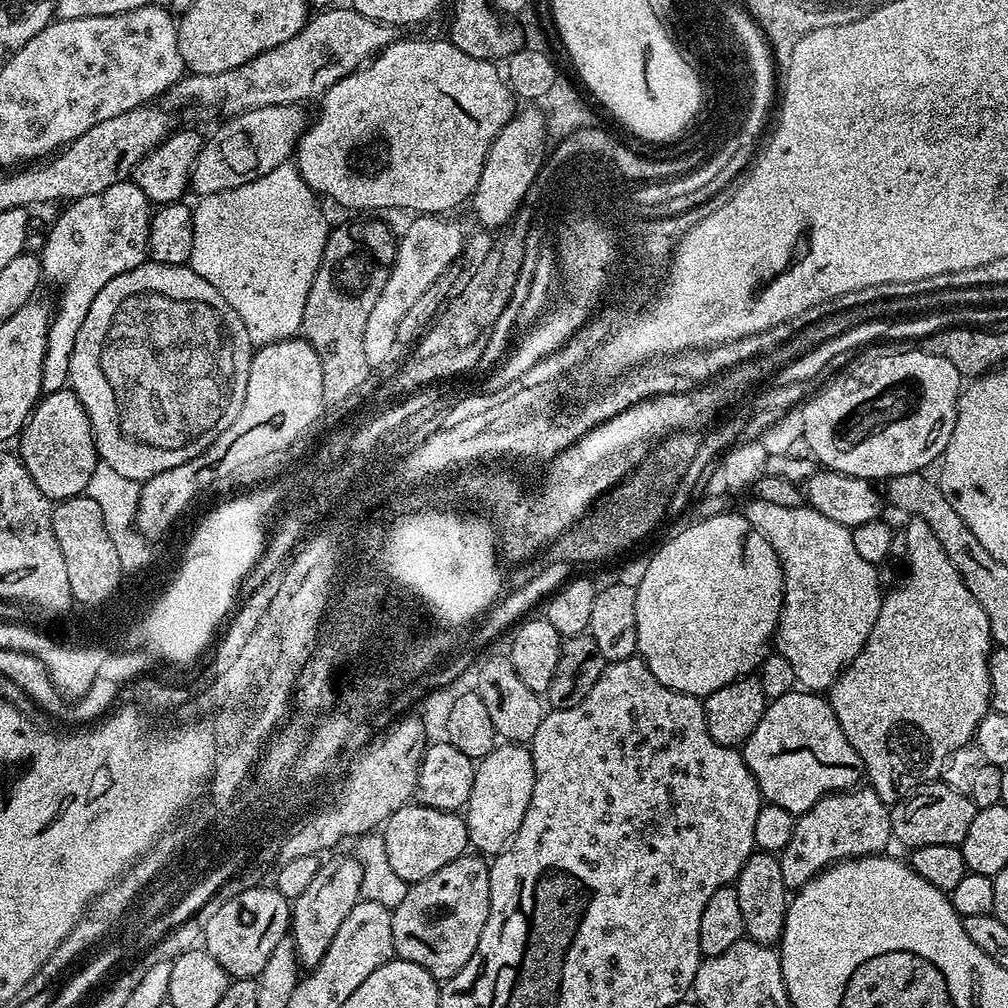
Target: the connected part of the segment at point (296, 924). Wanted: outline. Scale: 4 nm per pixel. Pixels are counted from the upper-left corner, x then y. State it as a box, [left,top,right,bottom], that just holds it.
[290,854,361,969]

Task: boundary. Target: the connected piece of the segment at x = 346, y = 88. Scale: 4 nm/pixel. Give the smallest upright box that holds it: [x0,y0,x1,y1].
[294,38,518,214]

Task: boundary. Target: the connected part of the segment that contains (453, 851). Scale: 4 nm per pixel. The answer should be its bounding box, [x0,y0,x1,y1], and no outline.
[382,802,469,886]

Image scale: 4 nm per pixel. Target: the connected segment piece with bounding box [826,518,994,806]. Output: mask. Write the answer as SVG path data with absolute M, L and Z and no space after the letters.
M912 518L907 521L909 524L904 528L904 548L908 551L908 573L904 576L904 581L893 590L892 593L885 595L880 602L878 610L878 622L874 622L874 630L870 630L870 638L866 638L866 646L852 659L841 672L840 677L832 683L826 699L834 714L838 718L838 726L842 726L842 734L858 750L860 760L864 763L867 783L882 798L886 805L894 805L899 800L905 799L909 794L921 788L924 784L931 784L939 777L942 770L942 762L952 751L960 747L966 747L973 743L976 735L976 728L982 722L985 715L990 711L992 702L992 691L990 690L990 670L988 669L988 654L994 647L990 622L986 618L986 610L974 602L974 594L966 590L954 562L942 550L938 538L934 538L934 530L926 526L926 522L919 518Z

